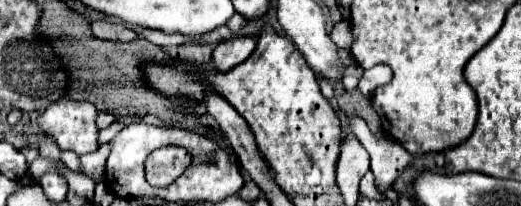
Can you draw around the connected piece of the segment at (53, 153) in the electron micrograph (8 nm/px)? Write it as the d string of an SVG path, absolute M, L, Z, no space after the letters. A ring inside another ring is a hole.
M41 137L39 139L39 155L41 157L51 157L53 161L59 161L59 165L63 165L61 149L59 149L59 145L55 145L55 141L51 141L51 137Z

